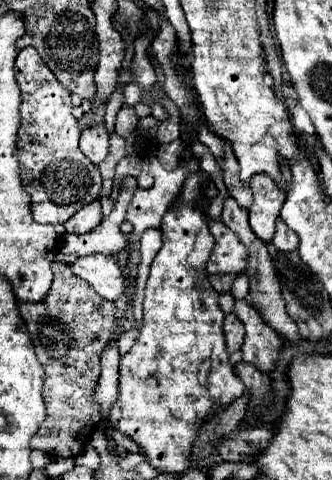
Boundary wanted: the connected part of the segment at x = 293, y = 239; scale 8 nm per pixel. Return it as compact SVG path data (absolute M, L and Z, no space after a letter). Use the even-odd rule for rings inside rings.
M277 220L277 232L275 232L275 238L273 238L273 246L275 246L279 252L283 252L283 254L293 252L293 250L299 248L299 238L297 238L297 234L295 234L293 230L289 230L289 228L283 224L283 220Z

